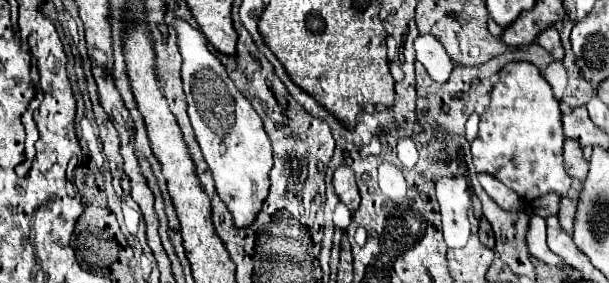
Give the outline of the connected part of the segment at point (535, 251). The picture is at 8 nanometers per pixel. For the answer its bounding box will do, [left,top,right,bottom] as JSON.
[528,216,566,266]

